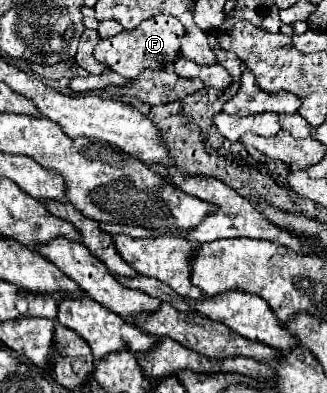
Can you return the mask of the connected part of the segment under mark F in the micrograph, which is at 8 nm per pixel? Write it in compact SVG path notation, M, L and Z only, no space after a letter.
M155 16L151 20L145 20L141 26L137 26L135 30L123 30L121 34L101 40L97 44L97 48L93 50L93 56L105 64L109 70L125 76L125 78L135 78L143 68L151 70L161 70L169 64L173 64L173 60L179 56L179 44L183 38L185 30L183 24L173 18L173 16Z

